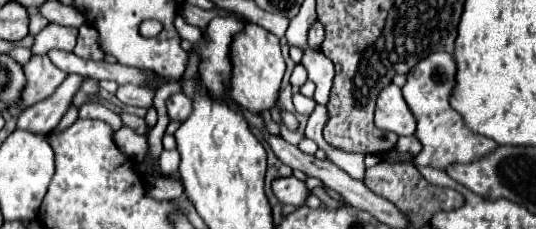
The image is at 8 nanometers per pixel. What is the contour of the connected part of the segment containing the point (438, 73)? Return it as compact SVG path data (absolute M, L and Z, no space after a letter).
M434 52L420 60L410 72L408 82L402 88L404 100L416 118L416 134L422 142L422 152L414 156L414 166L448 168L450 164L468 164L488 156L498 144L486 136L474 134L466 128L462 116L452 110L450 96L456 86L456 62L448 52Z

